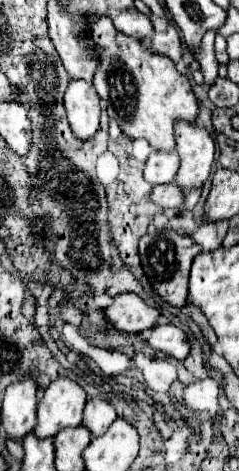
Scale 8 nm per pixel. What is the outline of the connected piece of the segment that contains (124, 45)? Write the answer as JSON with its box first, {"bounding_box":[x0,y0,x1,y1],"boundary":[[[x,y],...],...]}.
{"bounding_box":[90,18,198,150],"boundary":[[[108,18],[94,22],[90,26],[90,34],[100,58],[94,86],[98,96],[106,102],[108,116],[116,120],[128,138],[144,138],[154,150],[176,150],[174,122],[186,120],[194,124],[198,118],[198,100],[188,78],[176,72],[170,58],[142,50],[140,40],[116,32]]]}

